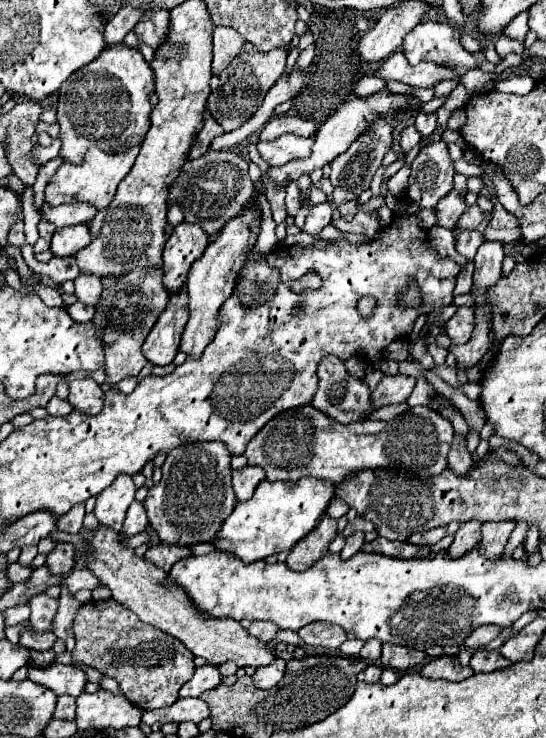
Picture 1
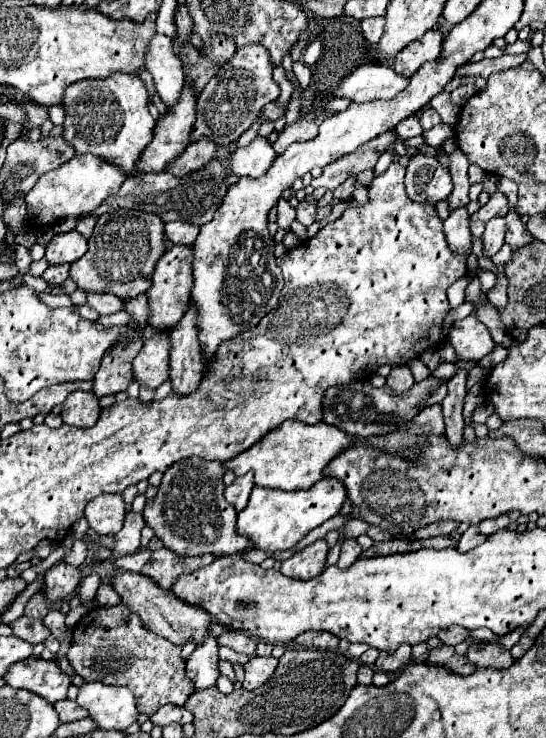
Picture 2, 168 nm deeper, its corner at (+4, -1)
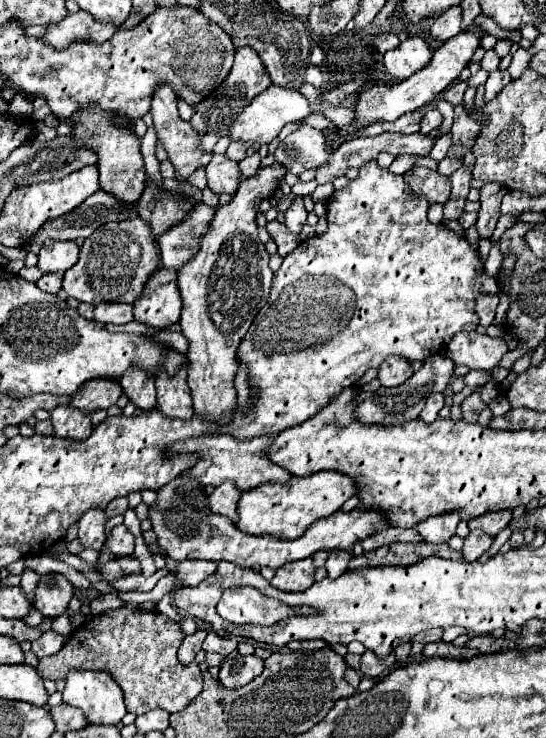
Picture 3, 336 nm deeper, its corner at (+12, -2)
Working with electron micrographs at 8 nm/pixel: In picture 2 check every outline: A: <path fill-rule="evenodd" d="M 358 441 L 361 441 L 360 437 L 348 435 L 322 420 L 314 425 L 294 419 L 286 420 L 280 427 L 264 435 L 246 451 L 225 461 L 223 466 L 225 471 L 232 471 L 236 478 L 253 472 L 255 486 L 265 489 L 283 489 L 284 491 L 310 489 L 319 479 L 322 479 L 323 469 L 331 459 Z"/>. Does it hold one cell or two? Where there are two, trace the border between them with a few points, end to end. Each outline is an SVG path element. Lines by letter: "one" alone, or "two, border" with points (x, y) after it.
A: one

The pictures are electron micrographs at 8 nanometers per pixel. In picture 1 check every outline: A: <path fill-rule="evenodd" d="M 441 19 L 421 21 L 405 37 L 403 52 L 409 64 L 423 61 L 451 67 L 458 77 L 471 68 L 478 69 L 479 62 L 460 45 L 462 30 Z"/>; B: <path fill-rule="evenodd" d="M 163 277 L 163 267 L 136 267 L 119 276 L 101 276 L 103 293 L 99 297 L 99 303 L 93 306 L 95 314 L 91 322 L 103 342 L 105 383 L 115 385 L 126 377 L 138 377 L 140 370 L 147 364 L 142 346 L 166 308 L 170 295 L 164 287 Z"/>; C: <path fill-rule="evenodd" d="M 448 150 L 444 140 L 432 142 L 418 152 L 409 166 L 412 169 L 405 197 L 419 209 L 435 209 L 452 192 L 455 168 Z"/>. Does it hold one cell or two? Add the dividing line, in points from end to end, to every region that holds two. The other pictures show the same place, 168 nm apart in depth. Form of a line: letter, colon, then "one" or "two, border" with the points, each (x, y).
A: one
B: one
C: one

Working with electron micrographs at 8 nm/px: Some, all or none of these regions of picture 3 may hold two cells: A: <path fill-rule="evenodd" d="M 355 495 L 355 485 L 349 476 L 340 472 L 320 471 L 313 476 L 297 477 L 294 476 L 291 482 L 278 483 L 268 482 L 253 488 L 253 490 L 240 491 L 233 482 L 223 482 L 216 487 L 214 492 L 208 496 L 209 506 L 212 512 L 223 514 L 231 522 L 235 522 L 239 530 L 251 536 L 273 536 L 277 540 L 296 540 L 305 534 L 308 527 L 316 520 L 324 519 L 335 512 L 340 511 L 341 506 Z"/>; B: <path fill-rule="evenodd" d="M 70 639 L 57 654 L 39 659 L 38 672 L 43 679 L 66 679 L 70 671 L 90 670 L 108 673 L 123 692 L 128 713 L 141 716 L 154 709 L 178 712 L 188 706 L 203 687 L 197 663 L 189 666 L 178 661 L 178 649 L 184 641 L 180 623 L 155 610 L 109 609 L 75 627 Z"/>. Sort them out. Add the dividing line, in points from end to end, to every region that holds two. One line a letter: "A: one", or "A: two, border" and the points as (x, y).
A: two, border (242, 491), (237, 502), (238, 518), (236, 523)
B: one

